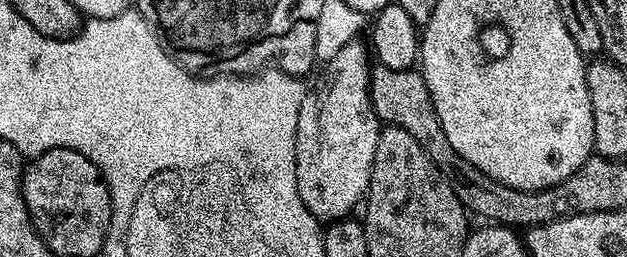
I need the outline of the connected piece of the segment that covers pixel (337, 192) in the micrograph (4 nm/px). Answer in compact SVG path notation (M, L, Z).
M360 39L352 40L347 46L343 46L343 50L332 53L331 59L333 60L329 64L329 69L325 72L325 77L321 80L321 85L317 89L306 91L303 102L301 103L301 109L299 110L299 122L297 123L297 141L295 142L295 178L297 179L297 185L299 186L299 198L303 198L303 206L307 206L307 210L311 210L311 214L316 220L322 222L332 222L335 220L343 220L354 215L353 207L360 205L362 201L366 199L369 191L369 179L371 178L371 166L373 165L373 159L375 158L375 150L377 149L377 143L379 142L379 134L381 128L379 127L379 121L375 110L373 109L373 103L369 97L369 73L371 71L371 56L365 48L361 45Z

